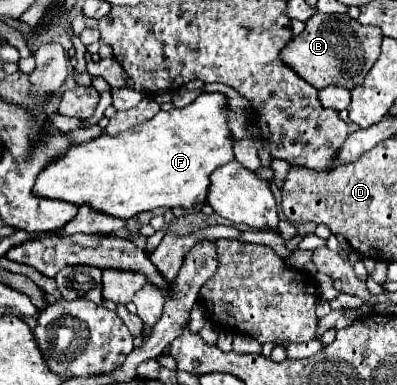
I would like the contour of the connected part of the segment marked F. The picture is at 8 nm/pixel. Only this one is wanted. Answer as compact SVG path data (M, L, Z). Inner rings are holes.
M200 93L196 101L186 107L176 107L172 111L160 111L150 121L132 127L120 135L100 135L98 139L74 145L64 157L50 163L36 179L34 193L38 197L60 199L76 205L92 205L96 211L130 219L142 211L152 211L156 207L182 207L190 209L202 205L208 199L210 173L228 161L234 161L234 141L228 125L228 99L222 93Z

